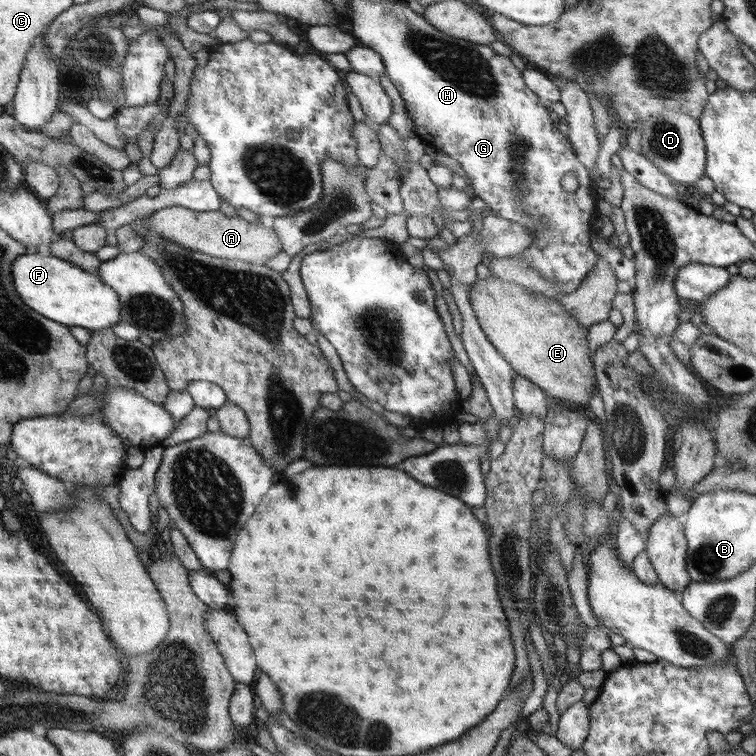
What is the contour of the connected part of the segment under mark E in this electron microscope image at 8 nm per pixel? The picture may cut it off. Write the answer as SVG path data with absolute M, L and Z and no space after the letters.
M496 275L477 279L469 297L484 334L518 375L528 377L549 398L574 408L588 404L594 390L594 368L586 340L588 328L563 304Z

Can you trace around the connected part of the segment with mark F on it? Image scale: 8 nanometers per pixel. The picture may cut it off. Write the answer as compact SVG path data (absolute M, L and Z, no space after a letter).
M28 253L24 256L18 256L12 264L11 269L12 281L16 287L16 293L20 295L20 299L34 309L36 312L42 313L50 320L71 326L82 326L89 331L99 331L102 328L111 328L114 324L120 322L120 296L116 293L116 289L112 289L110 285L104 283L100 279L98 273L86 271L86 269L78 267L78 265L57 257L52 254L41 255L40 253Z

